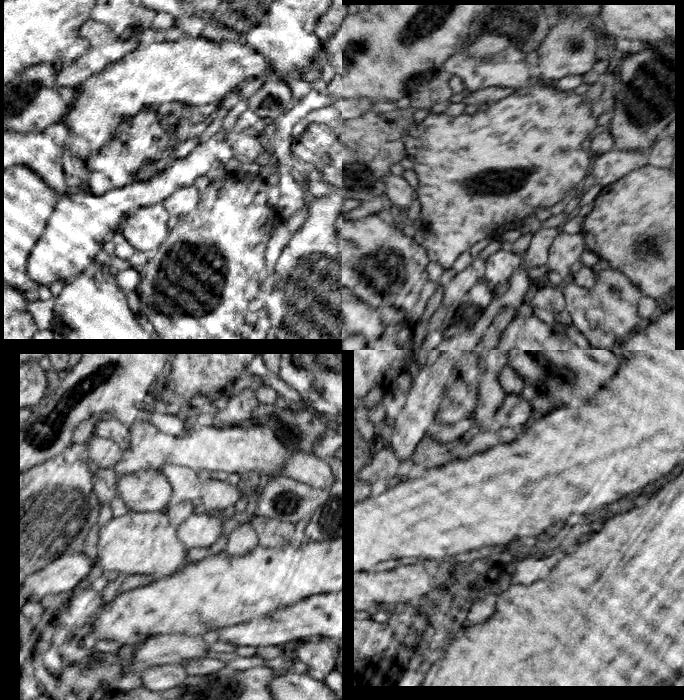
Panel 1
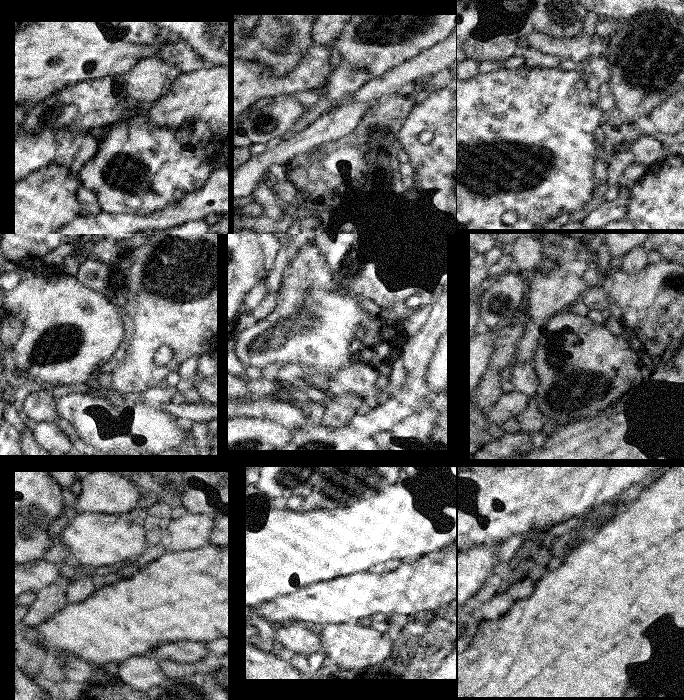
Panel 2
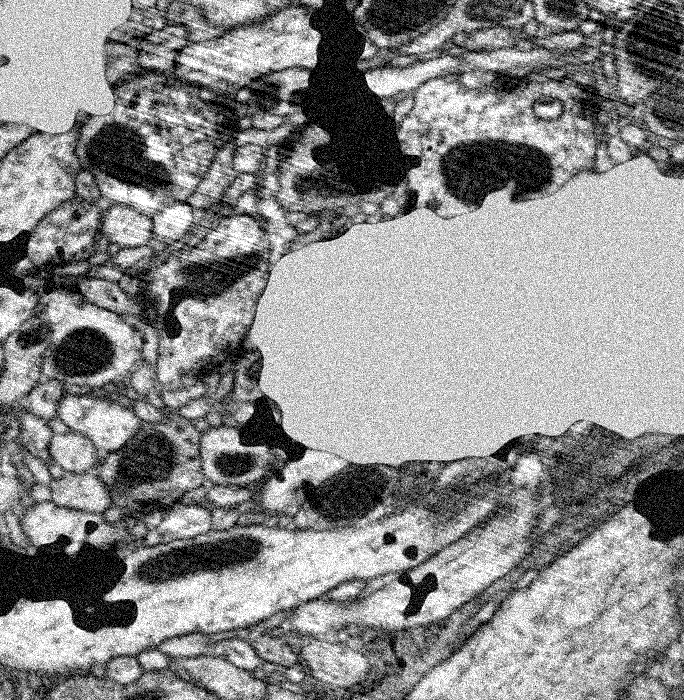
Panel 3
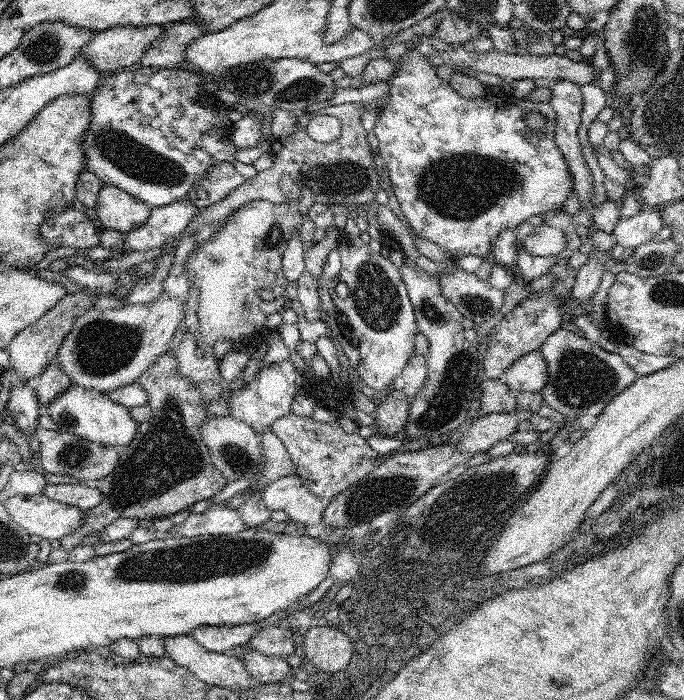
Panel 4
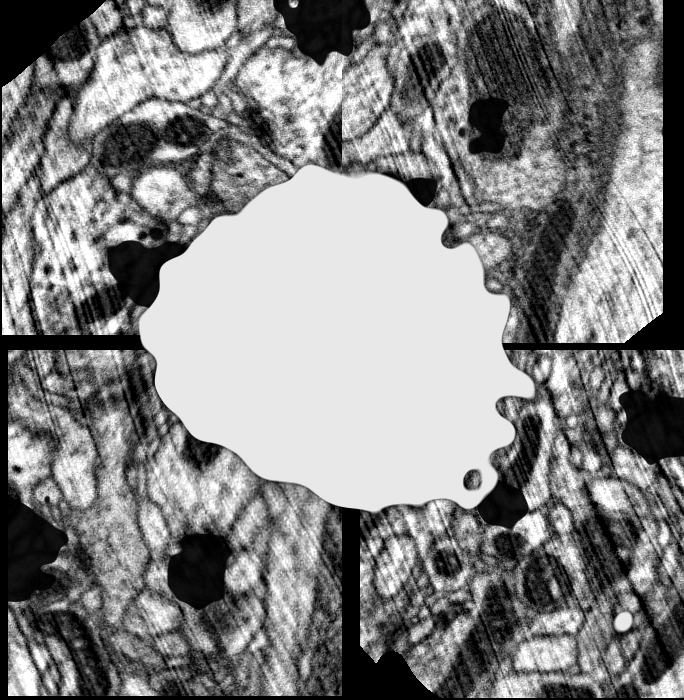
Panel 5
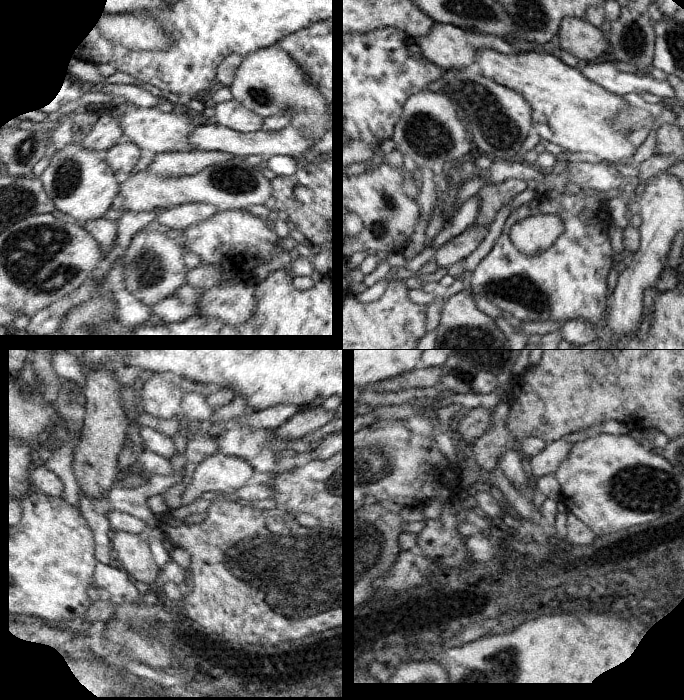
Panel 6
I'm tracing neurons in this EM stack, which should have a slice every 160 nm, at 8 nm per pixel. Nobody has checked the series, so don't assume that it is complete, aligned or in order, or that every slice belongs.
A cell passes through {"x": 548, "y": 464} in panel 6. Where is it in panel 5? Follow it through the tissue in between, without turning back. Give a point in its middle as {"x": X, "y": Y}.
{"x": 152, "y": 520}

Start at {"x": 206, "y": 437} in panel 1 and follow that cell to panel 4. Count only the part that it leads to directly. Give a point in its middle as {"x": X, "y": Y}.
{"x": 90, "y": 415}

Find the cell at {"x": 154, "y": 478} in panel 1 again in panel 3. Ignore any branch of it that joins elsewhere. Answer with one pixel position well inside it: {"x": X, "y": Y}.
{"x": 82, "y": 491}

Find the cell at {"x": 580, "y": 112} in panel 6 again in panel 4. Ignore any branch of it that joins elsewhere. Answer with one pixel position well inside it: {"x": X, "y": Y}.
{"x": 292, "y": 28}

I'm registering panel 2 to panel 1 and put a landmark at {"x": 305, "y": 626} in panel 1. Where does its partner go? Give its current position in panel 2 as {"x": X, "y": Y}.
{"x": 289, "y": 615}

